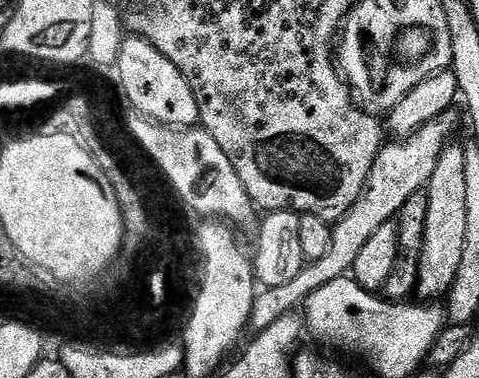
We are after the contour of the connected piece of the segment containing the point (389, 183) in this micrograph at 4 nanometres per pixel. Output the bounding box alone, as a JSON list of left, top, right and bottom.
[249,109,459,332]

